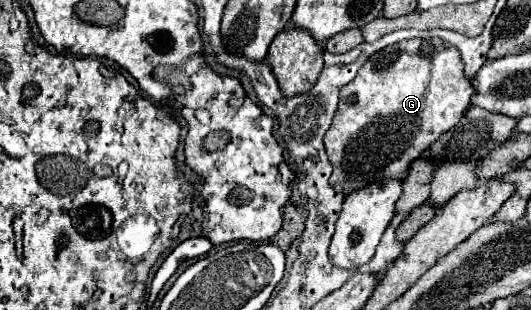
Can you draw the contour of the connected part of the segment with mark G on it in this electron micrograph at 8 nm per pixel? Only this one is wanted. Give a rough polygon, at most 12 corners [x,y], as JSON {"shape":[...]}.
{"shape":[[455,46],[367,58],[325,134],[345,196],[405,178],[465,116]]}

